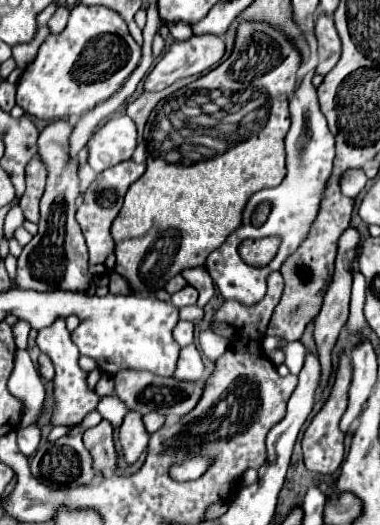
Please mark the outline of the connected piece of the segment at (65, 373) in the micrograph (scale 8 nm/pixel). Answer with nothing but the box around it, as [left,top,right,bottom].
[35,319,99,425]

